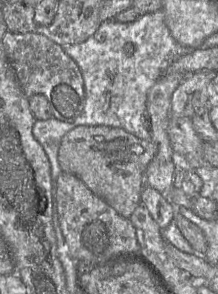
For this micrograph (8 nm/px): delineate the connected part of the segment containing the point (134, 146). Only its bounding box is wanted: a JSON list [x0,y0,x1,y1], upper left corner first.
[58,125,157,219]

